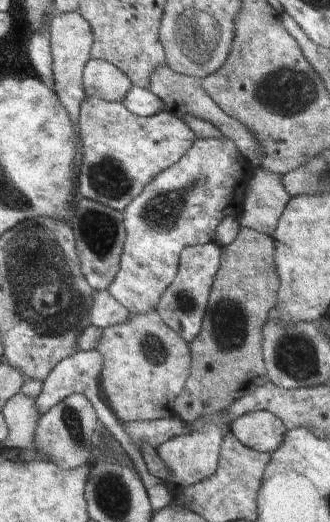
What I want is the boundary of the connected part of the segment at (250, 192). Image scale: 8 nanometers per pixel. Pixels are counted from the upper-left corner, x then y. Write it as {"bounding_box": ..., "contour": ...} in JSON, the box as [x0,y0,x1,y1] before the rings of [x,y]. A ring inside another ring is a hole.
{"bounding_box":[239,167,290,237],"contour":[[[261,167],[251,169],[243,214],[239,216],[240,226],[272,237],[290,197],[283,188],[281,175],[267,172]]]}

